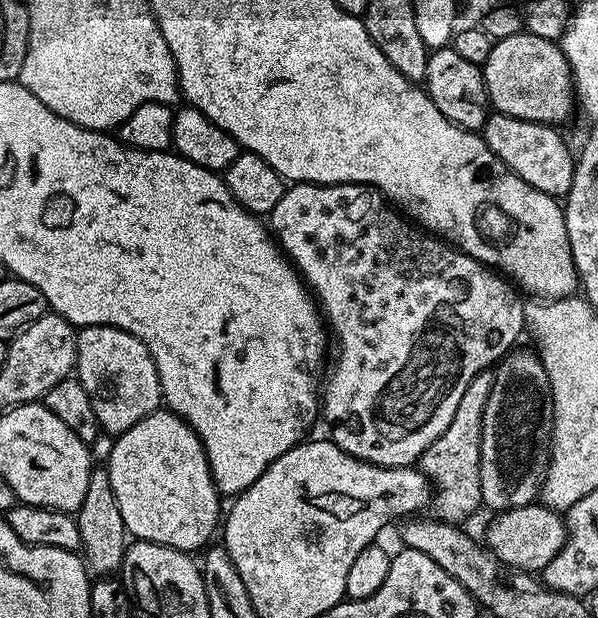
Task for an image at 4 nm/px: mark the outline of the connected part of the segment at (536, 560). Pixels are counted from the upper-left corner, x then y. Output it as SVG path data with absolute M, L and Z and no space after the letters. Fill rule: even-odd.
M533 502L501 512L488 528L488 540L492 553L499 557L501 565L512 570L531 574L539 573L562 550L568 537L565 517L557 509L547 508L543 502ZM509 564L509 566L508 566Z

